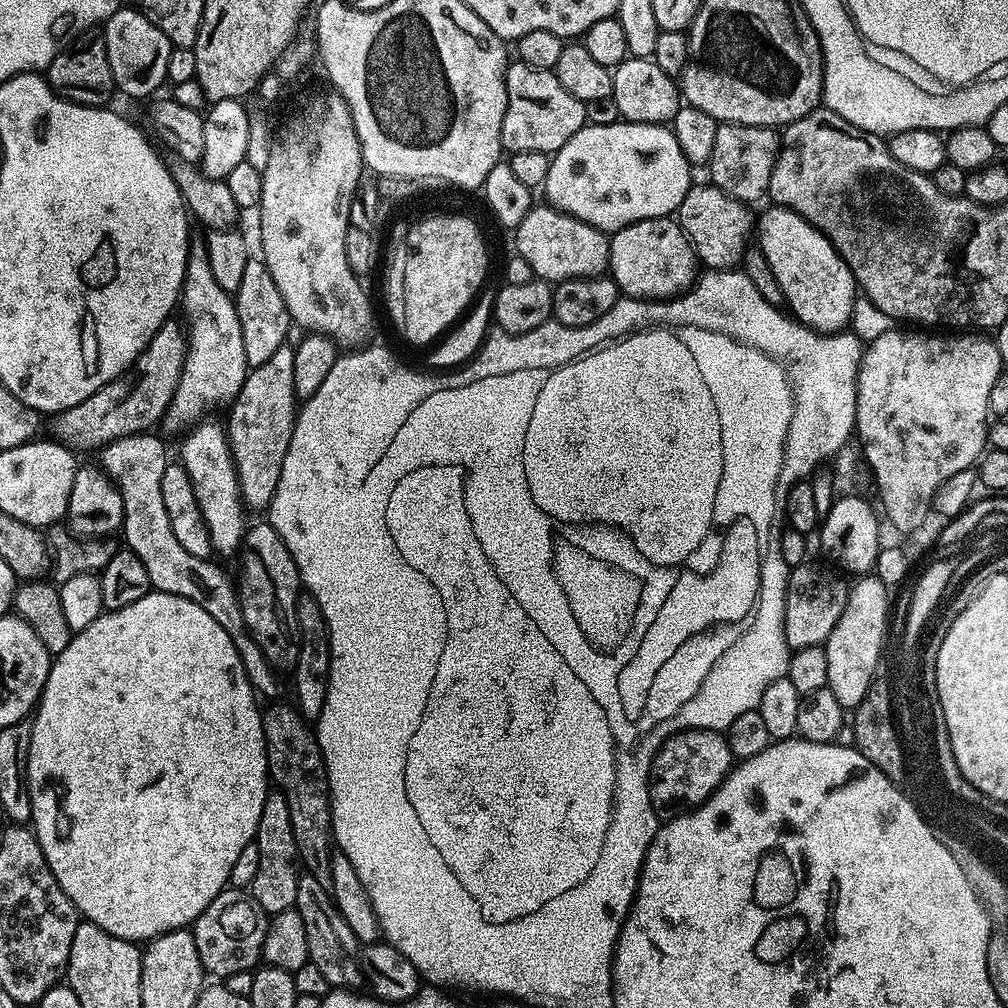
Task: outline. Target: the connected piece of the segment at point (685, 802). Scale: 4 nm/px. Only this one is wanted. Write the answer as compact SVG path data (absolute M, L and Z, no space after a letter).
M688 728L676 732L661 745L649 771L649 794L657 809L691 810L706 803L714 790L728 778L734 757L728 737L715 728Z

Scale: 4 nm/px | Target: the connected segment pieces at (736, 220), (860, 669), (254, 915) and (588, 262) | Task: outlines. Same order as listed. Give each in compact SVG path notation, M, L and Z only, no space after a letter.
M697 183L682 198L678 209L678 223L680 229L687 234L692 250L696 254L696 259L705 269L735 269L740 263L739 260L744 256L744 247L748 244L748 232L750 236L750 224L748 228L748 212L741 201L735 200L711 183Z
M864 574L849 587L846 610L834 626L834 630L822 647L826 654L826 674L828 687L846 710L855 710L867 694L864 685L868 684L872 664L882 659L884 631L888 628L888 596L890 589L874 574Z
M227 887L223 892L218 894L218 898L214 898L214 902L210 902L210 906L206 906L206 910L191 925L190 931L194 942L198 946L198 958L202 962L205 973L214 975L216 978L227 978L230 974L238 972L246 972L255 969L261 963L264 954L264 939L268 933L269 913L262 910L262 906L258 906L258 902L247 891Z
M534 206L514 230L515 251L530 262L533 277L549 282L601 275L609 267L609 237L577 216L551 206Z

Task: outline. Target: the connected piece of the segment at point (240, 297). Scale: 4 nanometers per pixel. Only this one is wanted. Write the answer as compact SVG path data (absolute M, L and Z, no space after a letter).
M249 258L246 271L242 273L242 282L234 294L238 322L242 326L242 346L246 350L246 362L249 369L262 366L289 339L288 324L290 317L286 310L286 302L274 286L274 278L270 278L270 270L263 259Z

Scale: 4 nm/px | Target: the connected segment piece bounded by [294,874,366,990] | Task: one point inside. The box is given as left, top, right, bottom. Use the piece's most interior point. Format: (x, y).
(331, 941)

